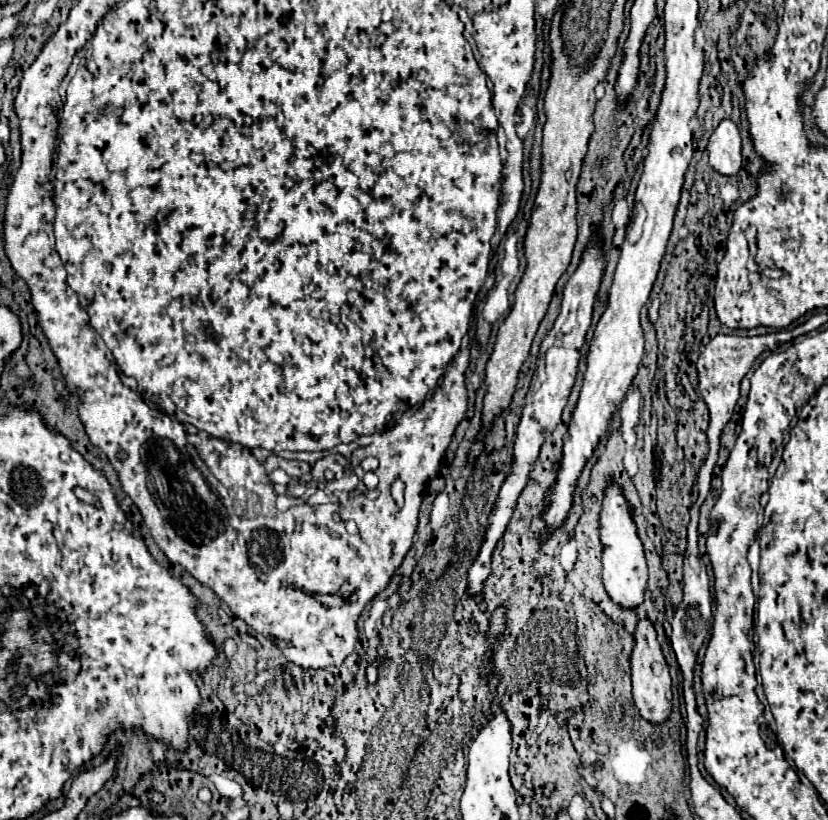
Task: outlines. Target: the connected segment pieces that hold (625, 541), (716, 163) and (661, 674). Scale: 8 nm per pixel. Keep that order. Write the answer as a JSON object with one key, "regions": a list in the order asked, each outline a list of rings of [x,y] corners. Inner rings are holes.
{"regions":[[[[610,482],[610,486],[606,488],[606,494],[604,494],[604,508],[602,508],[602,516],[600,516],[600,526],[602,526],[600,538],[602,538],[602,544],[606,546],[606,550],[602,554],[604,588],[606,588],[608,596],[612,598],[612,602],[616,602],[618,606],[622,606],[626,610],[638,608],[644,602],[648,568],[646,568],[642,542],[636,534],[636,526],[634,526],[632,516],[630,516],[628,502],[614,482]]],[[[722,120],[708,140],[710,166],[724,174],[734,176],[742,166],[742,138],[738,126],[732,120]]],[[[648,620],[638,622],[636,626],[636,646],[632,652],[632,688],[634,704],[640,710],[640,716],[654,726],[664,724],[672,712],[672,678],[656,640],[656,630]]]]}

